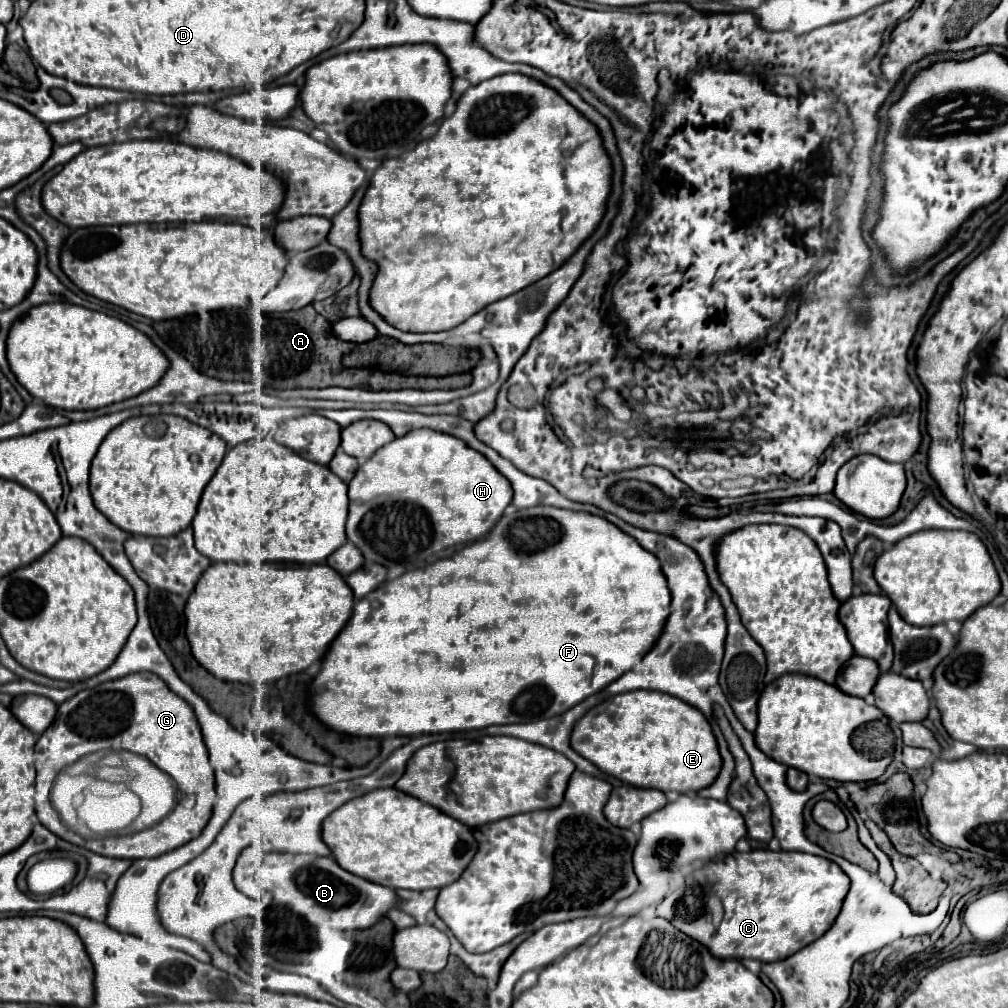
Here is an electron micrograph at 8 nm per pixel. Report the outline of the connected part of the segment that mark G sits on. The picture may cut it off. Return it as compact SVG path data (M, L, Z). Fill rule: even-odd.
M140 671L114 681L100 683L92 689L84 689L64 701L52 725L40 735L34 747L36 755L36 817L40 823L52 831L56 837L84 847L92 853L116 859L144 859L164 855L200 835L212 815L212 799L214 799L214 771L208 761L208 753L200 735L200 727L196 723L194 711L188 703L184 703L178 695L172 695L168 687L158 679L158 675ZM102 751L132 751L148 757L156 767L166 771L178 787L178 805L170 815L166 815L160 823L150 829L144 829L134 835L124 837L106 837L106 839L84 839L70 829L66 829L56 811L50 805L48 793L58 771L80 757Z

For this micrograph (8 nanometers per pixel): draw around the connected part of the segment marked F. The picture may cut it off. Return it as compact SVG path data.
M528 507L512 515L504 515L484 541L466 545L452 557L440 559L420 569L402 573L396 579L382 583L376 591L370 591L364 599L354 603L350 621L340 635L330 643L322 657L320 671L310 683L310 713L328 729L344 735L382 739L385 737L410 737L420 733L444 733L444 731L470 731L488 725L506 723L530 723L550 719L566 709L574 707L582 699L602 691L604 685L616 681L630 671L656 643L662 627L670 615L670 591L660 563L656 557L644 551L630 535L624 535L618 527L612 527L602 517L590 513L576 513L556 507Z

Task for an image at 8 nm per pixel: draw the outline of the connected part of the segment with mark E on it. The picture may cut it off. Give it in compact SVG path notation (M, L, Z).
M660 691L620 693L592 707L570 733L570 747L602 773L634 787L696 793L720 773L718 745L706 717Z

